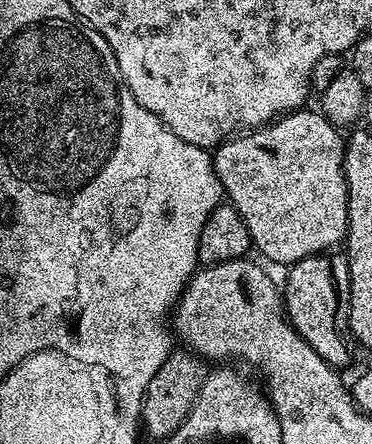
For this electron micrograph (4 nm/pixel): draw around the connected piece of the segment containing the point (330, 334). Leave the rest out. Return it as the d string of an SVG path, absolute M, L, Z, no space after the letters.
M333 250L328 254L308 256L288 269L289 277L283 280L285 315L293 329L323 358L338 370L353 360L355 341L349 335L349 271L348 256Z

